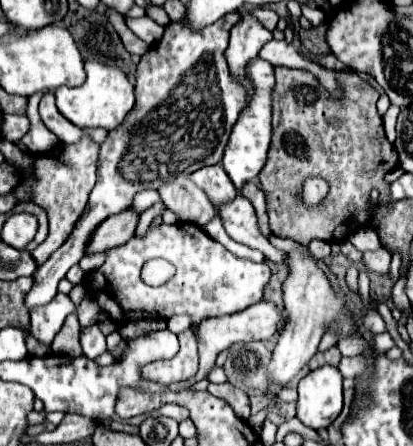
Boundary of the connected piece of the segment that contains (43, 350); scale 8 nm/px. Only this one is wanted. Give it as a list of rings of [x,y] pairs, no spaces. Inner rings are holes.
[[[22,328],[22,330],[26,333],[26,346],[30,355],[44,357],[51,354],[52,350],[49,346],[40,344],[26,329]]]

